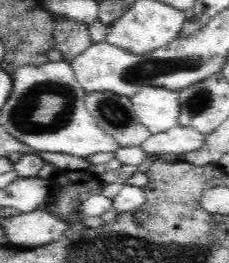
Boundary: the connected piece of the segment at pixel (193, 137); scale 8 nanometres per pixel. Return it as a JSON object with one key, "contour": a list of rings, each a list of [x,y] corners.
{"contour":[[[179,125],[172,131],[151,135],[140,147],[149,158],[160,154],[185,155],[203,145],[205,135],[199,131]]]}

